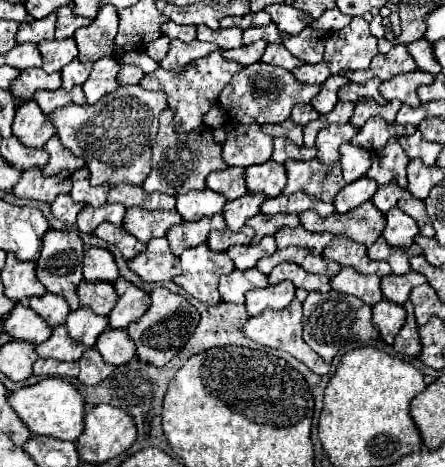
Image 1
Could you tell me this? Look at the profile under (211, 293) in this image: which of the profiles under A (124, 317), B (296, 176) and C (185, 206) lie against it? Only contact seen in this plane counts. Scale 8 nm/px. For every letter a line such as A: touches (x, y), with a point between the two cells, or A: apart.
A: apart
B: apart
C: apart

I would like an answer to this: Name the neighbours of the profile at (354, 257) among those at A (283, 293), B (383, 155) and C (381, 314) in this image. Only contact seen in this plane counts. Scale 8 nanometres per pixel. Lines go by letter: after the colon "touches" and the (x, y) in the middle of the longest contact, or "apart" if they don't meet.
A: apart
B: apart
C: apart

